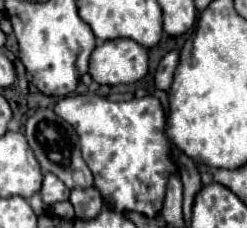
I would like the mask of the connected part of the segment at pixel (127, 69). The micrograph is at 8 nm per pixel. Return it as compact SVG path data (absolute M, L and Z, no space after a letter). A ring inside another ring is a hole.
M133 39L103 41L91 53L89 75L101 85L133 83L147 73L147 51Z

